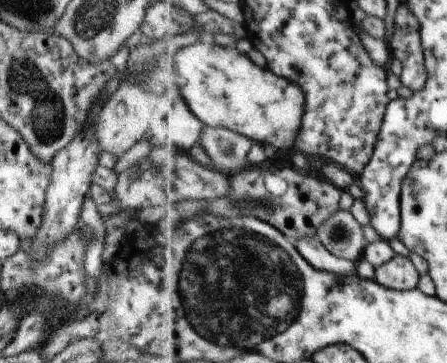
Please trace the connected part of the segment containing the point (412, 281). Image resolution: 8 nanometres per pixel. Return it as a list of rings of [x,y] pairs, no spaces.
[[[399,254],[395,260],[392,260],[389,264],[384,264],[381,268],[376,269],[375,271],[376,281],[390,289],[418,289],[419,282],[421,282],[421,274],[419,274],[417,266],[413,264],[413,260]]]

